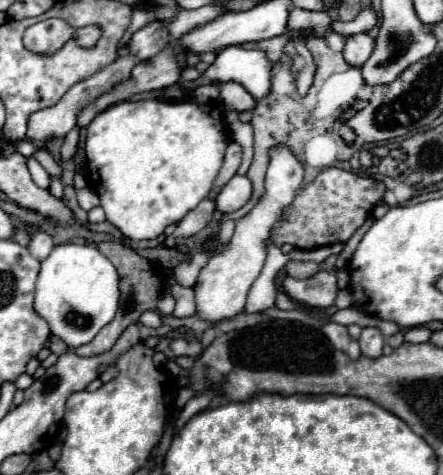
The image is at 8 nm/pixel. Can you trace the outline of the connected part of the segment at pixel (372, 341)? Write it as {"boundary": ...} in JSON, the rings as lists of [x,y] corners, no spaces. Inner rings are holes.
{"boundary":[[[363,328],[363,334],[359,336],[361,354],[367,358],[379,358],[383,348],[383,334],[379,328]]]}

